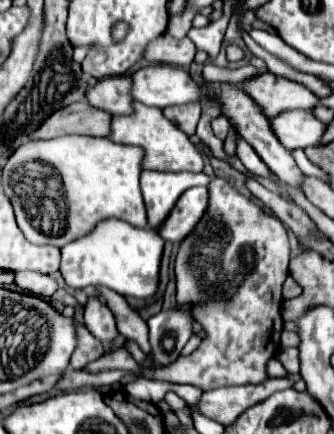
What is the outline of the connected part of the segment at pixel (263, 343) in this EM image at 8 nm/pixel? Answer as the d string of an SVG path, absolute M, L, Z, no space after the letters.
M216 177L208 189L208 213L180 243L174 265L178 301L194 305L194 317L204 327L206 339L192 355L178 357L166 367L142 367L126 349L118 349L88 365L88 371L122 369L136 375L144 373L142 377L146 379L190 383L204 391L224 385L260 383L268 377L266 363L280 349L282 283L288 277L290 261L288 235L280 219L242 195L228 179Z

